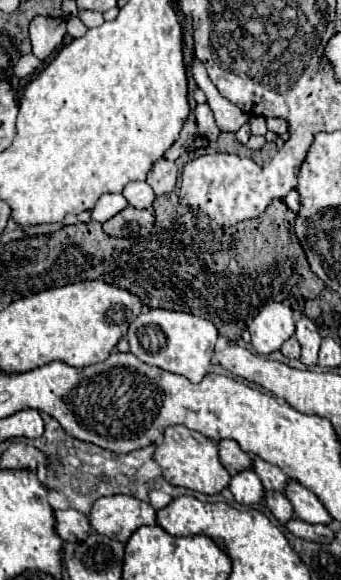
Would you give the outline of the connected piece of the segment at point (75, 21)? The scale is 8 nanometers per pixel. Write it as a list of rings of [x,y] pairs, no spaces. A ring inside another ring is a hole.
[[[70,17],[68,19],[68,35],[72,37],[82,37],[88,31],[88,27],[78,19],[78,17]]]

